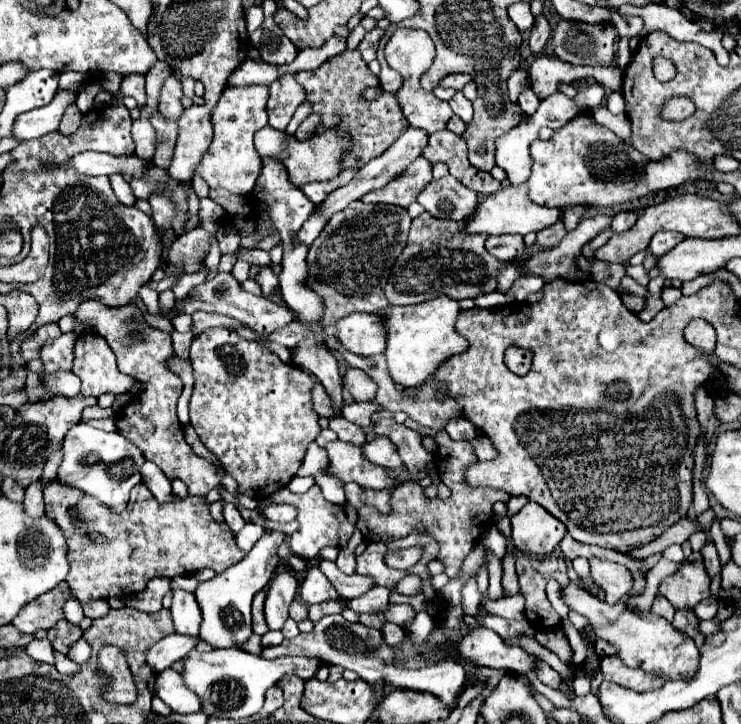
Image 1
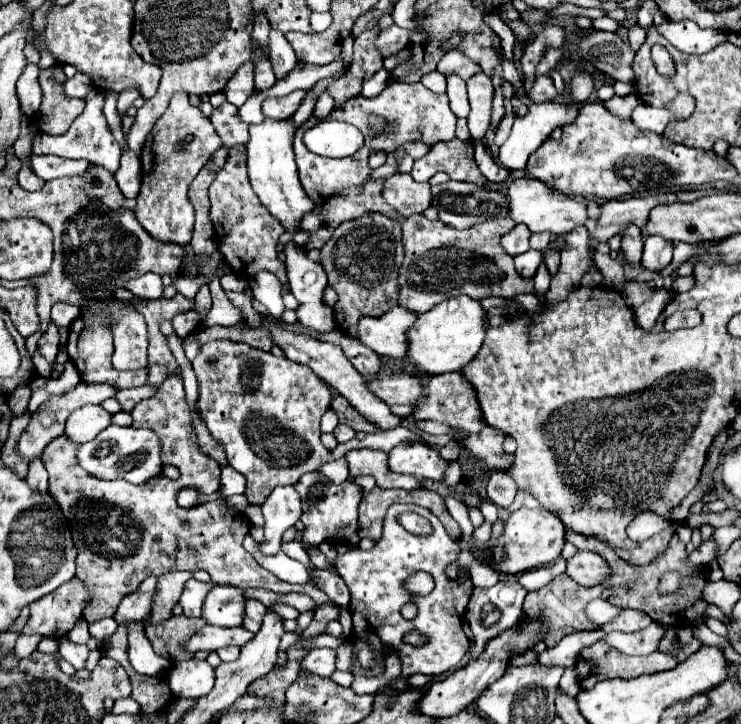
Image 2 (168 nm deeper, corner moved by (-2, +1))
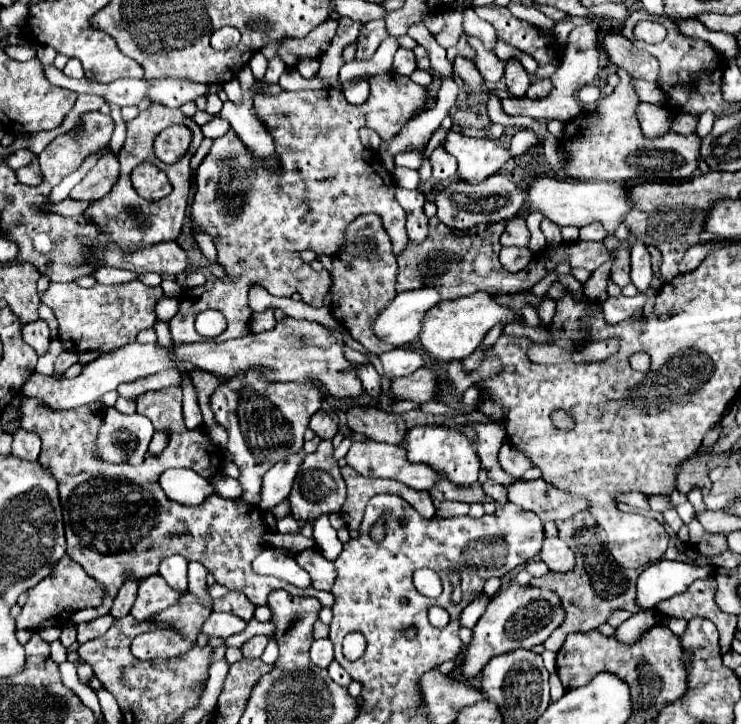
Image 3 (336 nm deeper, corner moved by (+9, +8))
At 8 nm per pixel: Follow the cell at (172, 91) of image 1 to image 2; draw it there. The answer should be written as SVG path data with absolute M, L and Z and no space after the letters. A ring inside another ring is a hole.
M183 91L175 93L171 97L167 111L155 121L141 151L143 177L135 213L139 217L139 223L147 229L147 233L151 233L151 237L179 245L191 241L195 217L193 205L187 197L187 187L193 181L193 177L203 169L203 165L209 161L211 153L217 149L219 149L219 135L215 133L215 129L211 129L211 121L189 103L187 93ZM185 135L193 135L197 137L197 141L179 149Z

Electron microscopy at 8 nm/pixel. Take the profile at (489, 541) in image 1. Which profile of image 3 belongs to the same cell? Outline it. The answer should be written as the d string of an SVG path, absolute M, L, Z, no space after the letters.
M428 424L428 426L414 426L408 430L406 440L402 444L406 448L410 462L424 462L436 468L442 476L448 476L454 484L470 486L478 480L480 472L480 458L474 450L474 440L466 438L458 430L450 430L442 424Z

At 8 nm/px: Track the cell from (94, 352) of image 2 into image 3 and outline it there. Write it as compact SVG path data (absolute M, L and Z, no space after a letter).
M138 280L104 286L96 284L94 288L80 288L76 282L50 284L46 292L38 292L40 302L52 308L60 324L60 342L68 352L86 352L86 350L114 350L116 346L126 346L136 340L136 334L144 328L154 326L154 306L164 296L160 286L148 288Z

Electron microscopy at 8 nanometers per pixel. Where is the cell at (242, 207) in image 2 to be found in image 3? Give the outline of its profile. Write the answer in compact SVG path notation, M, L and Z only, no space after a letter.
M388 72L384 76L368 78L370 96L364 104L352 106L346 102L344 94L338 90L302 90L302 92L280 92L276 96L258 94L254 98L254 112L258 120L268 128L274 138L278 168L270 170L268 162L252 160L252 154L236 136L234 130L228 130L224 136L214 140L212 150L202 160L196 170L196 194L190 206L190 216L200 224L200 230L210 232L216 246L216 262L222 266L226 278L210 280L200 288L184 290L182 304L178 314L170 320L170 336L174 342L202 342L210 340L200 336L194 330L194 318L208 310L220 310L226 320L228 328L214 342L224 342L232 338L242 338L250 334L249 321L253 311L248 307L248 290L252 286L266 288L272 296L292 296L294 292L302 294L302 300L314 308L322 306L322 300L328 292L330 278L328 272L316 272L310 268L308 262L300 258L302 250L330 250L338 252L346 244L346 226L356 220L360 214L378 214L382 218L384 230L392 242L392 250L398 256L406 244L408 234L404 226L404 208L394 198L394 182L388 180L386 174L378 174L376 168L356 168L356 150L360 148L358 130L368 124L368 128L376 130L382 140L390 140L397 135L402 126L420 110L432 108L436 102L428 98L424 86L414 84L410 78L400 76L396 72Z

